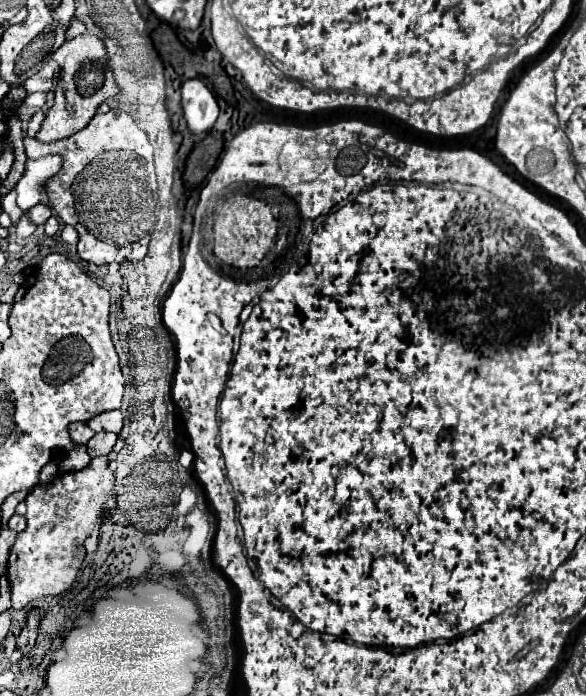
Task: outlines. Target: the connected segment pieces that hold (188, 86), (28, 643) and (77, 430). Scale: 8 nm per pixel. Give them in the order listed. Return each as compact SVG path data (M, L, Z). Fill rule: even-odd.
M198 77L188 79L182 85L182 107L188 129L194 135L212 131L220 113L214 91Z
M32 609L28 611L28 623L26 627L22 629L20 637L18 637L18 649L28 655L36 643L36 637L38 637L38 623L40 623L40 613L38 609Z
M70 423L70 437L78 443L88 443L94 437L94 431L86 423Z

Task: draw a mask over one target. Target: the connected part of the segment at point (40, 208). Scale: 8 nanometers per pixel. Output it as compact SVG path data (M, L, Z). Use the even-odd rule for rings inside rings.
M38 203L36 207L32 207L32 209L28 211L28 215L30 215L30 219L32 219L36 225L42 225L42 223L46 223L46 221L48 221L48 217L52 215L52 211L50 211L50 207L48 207L48 205Z

